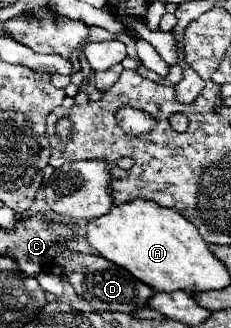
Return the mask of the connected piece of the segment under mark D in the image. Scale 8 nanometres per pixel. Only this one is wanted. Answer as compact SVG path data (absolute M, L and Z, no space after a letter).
M71 250L63 252L61 256L57 256L55 260L65 276L69 278L69 282L73 284L75 292L79 296L83 296L93 308L95 312L103 312L103 310L113 310L113 312L133 312L139 308L145 308L145 302L155 294L153 288L149 288L147 284L139 282L137 278L133 278L127 270L119 268L117 264L109 262L103 256L93 256L93 254L73 254Z

